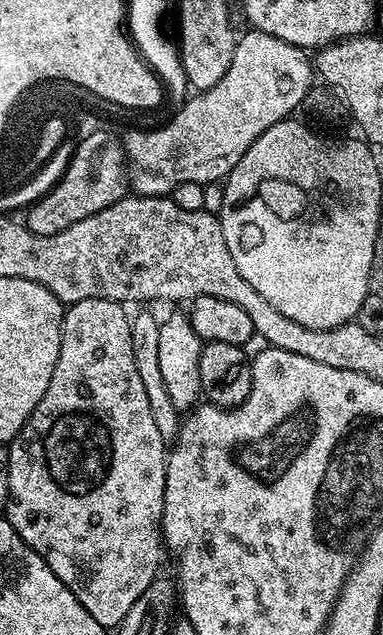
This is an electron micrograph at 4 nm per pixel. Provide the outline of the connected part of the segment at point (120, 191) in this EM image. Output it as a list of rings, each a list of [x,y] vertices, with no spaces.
[[[114,131],[107,134],[89,134],[75,145],[65,174],[45,195],[26,209],[25,223],[33,234],[48,236],[57,234],[81,218],[89,218],[105,210],[117,200],[122,200],[129,184],[125,163],[125,144]]]

